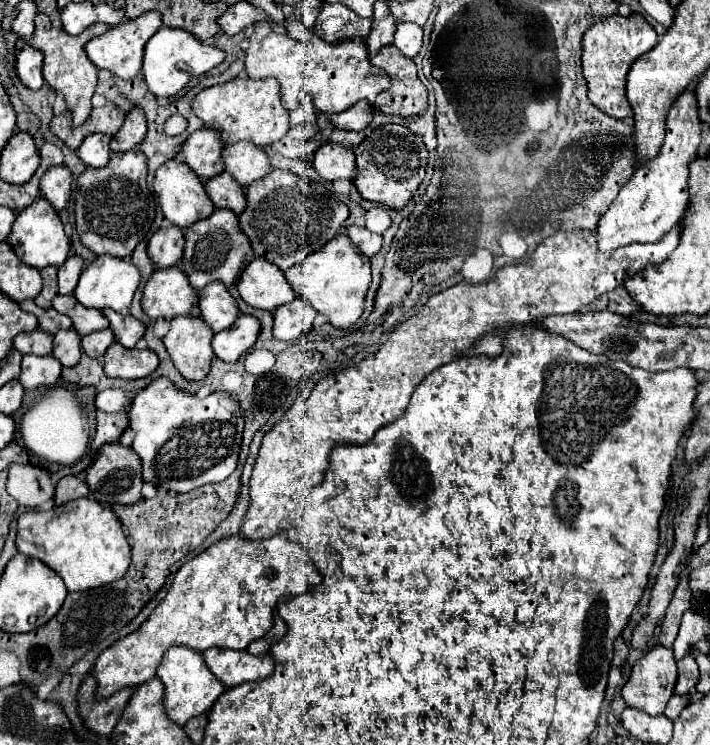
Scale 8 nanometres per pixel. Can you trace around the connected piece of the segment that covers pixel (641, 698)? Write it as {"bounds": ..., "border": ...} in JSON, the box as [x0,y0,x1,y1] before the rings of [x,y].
{"bounds":[621,646,677,714],"border":[[[653,646],[651,650],[647,650],[631,668],[629,680],[625,682],[625,686],[621,688],[623,700],[627,702],[627,706],[639,708],[647,714],[661,714],[667,700],[673,696],[673,686],[677,680],[677,662],[675,662],[675,654],[673,648],[665,648],[665,646]]]}

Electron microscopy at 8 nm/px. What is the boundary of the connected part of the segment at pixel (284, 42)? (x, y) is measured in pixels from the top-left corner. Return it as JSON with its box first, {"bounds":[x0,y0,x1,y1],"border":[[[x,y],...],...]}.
{"bounds":[245,22,391,114],"border":[[[257,22],[255,32],[249,36],[249,42],[251,46],[247,48],[247,58],[245,58],[247,76],[249,78],[275,76],[281,84],[283,105],[289,111],[298,107],[296,103],[296,96],[300,96],[298,93],[311,94],[315,106],[321,112],[335,114],[391,86],[387,74],[369,62],[367,44],[361,38],[343,42],[325,42],[321,38],[315,38],[305,44],[285,32],[273,30],[267,22]]]}

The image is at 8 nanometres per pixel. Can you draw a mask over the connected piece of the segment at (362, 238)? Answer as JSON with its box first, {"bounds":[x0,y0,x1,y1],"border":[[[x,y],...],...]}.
{"bounds":[347,226,383,256],"border":[[[351,226],[351,228],[347,228],[347,234],[349,234],[349,238],[359,246],[359,250],[361,250],[365,256],[375,256],[375,254],[381,250],[383,238],[381,238],[379,234],[369,232],[369,230],[363,228],[363,226]]]}

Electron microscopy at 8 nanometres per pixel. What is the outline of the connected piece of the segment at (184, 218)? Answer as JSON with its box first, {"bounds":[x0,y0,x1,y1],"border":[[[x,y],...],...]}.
{"bounds":[153,158,215,228],"border":[[[171,158],[167,160],[155,174],[155,180],[153,180],[153,188],[155,192],[159,194],[159,202],[161,202],[161,208],[163,208],[163,214],[165,218],[179,226],[179,228],[189,228],[191,224],[195,224],[197,220],[203,220],[207,216],[213,214],[215,210],[215,204],[209,200],[207,192],[205,192],[205,184],[201,178],[197,178],[197,174],[181,160],[177,158]]]}

